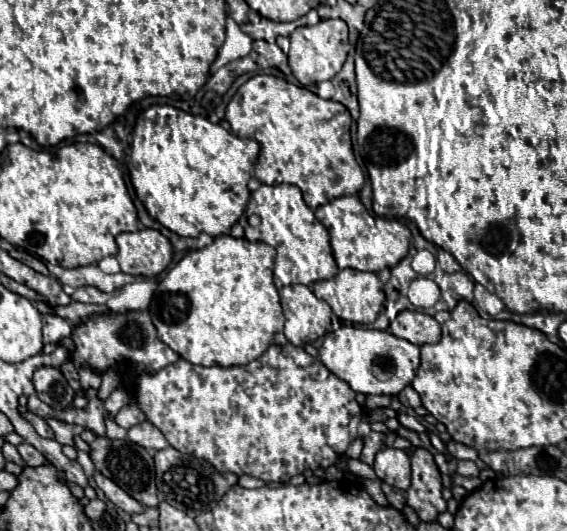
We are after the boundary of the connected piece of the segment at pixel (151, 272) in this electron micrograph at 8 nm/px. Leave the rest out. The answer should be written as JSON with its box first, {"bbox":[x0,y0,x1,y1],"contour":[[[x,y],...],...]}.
{"bbox":[116,228,172,276],"contour":[[[142,228],[116,236],[122,272],[132,276],[158,276],[172,262],[172,244],[158,230]]]}

